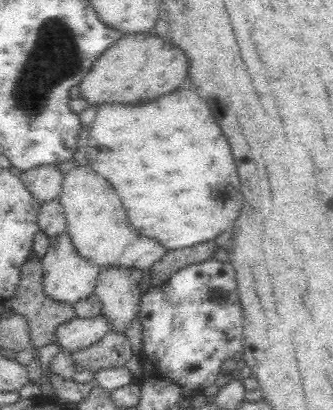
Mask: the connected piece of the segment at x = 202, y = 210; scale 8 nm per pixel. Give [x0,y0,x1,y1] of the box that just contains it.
[86,85,243,249]

